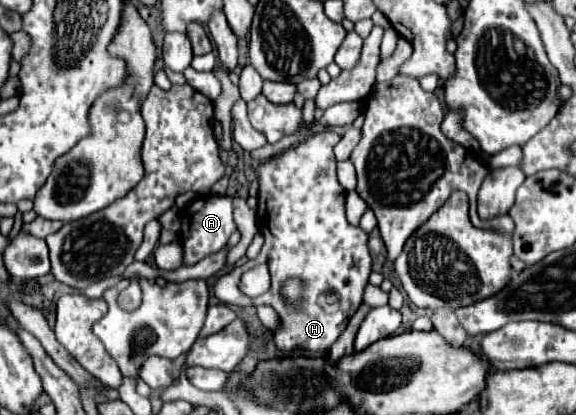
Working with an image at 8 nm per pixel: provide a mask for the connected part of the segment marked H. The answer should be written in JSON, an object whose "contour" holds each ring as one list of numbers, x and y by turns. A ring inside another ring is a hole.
{"contour":[[322,131,260,165,256,223,258,231,264,235,264,245,256,259,246,261,242,267,234,267,230,273,222,275,214,287,216,297,228,305,270,305,280,317,274,343,286,355,296,355,298,351,328,353,346,329,350,317,358,311,372,271,368,235,352,227,344,215,346,191,336,179,336,161,332,153,338,141,340,135],[258,265,268,265,272,277,270,289,260,297,246,297,238,287,240,277],[290,277,300,277,306,283,306,303,300,311,290,311,290,307,282,303,280,287]]}

